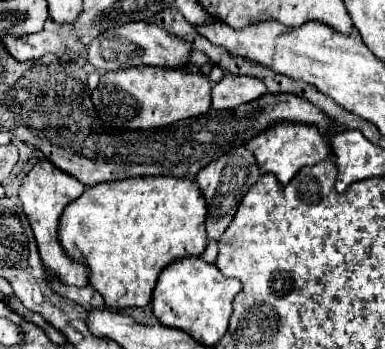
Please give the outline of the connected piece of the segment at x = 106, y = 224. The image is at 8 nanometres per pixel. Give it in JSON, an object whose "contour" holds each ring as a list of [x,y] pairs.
{"contour":[[[141,176],[125,178],[119,182],[103,182],[87,188],[73,200],[59,220],[59,244],[69,257],[85,263],[89,268],[89,284],[103,296],[107,308],[145,308],[151,302],[153,288],[161,270],[175,260],[201,256],[207,246],[205,232],[205,196],[195,182],[171,176]]]}

